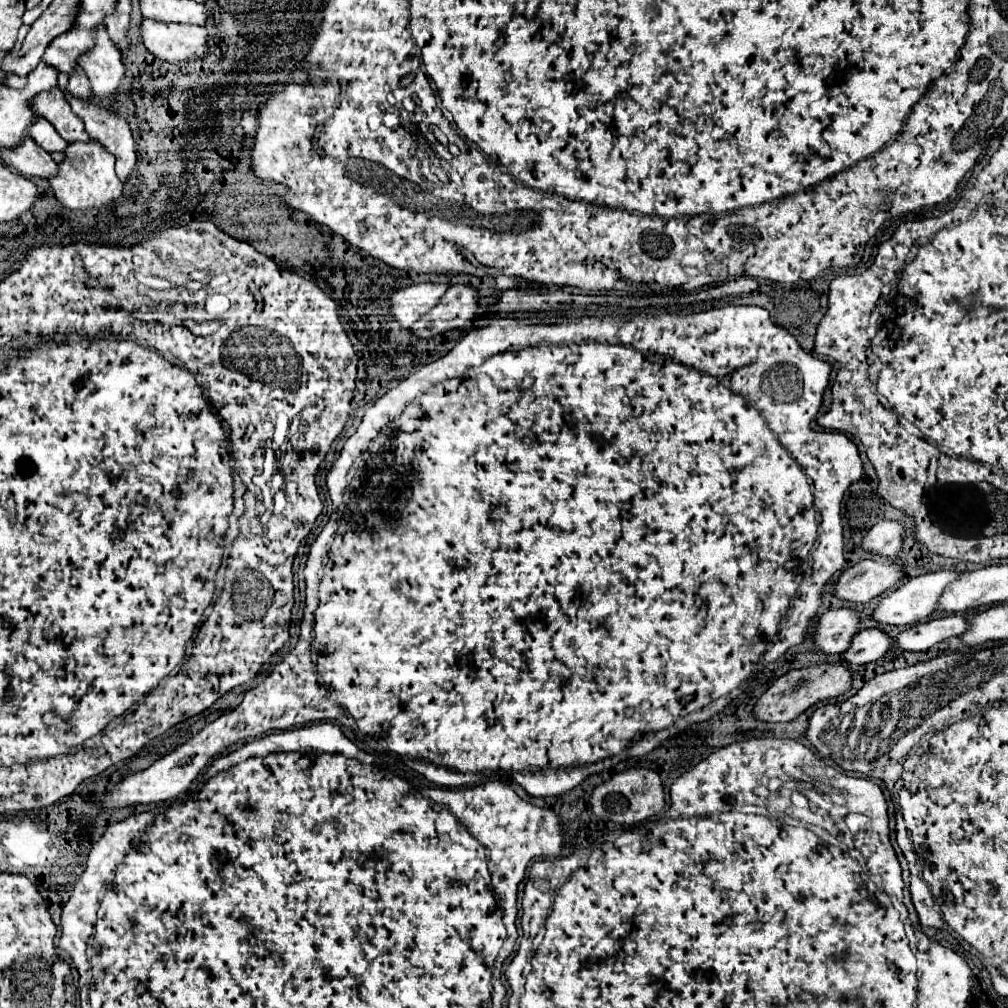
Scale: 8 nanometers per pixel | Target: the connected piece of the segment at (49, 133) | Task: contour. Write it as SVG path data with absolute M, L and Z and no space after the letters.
M43 117L37 119L31 129L29 129L29 137L33 137L35 143L39 143L45 151L53 153L53 151L65 151L67 149L67 141L55 131L55 127L45 121Z

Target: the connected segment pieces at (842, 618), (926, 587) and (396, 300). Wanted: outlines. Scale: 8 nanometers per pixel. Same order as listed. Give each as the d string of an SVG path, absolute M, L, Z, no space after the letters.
M851 607L831 609L821 615L815 631L815 649L823 653L843 653L859 633L859 611Z
M937 571L937 573L927 573L927 575L921 575L921 577L913 577L881 601L881 605L873 611L873 619L877 619L879 623L897 625L897 627L927 621L937 611L937 601L941 601L941 593L953 581L957 581L957 577L961 577L961 571Z
M419 283L403 287L391 297L391 313L401 323L401 327L411 327L413 321L423 317L437 301L445 295L449 285L443 283Z

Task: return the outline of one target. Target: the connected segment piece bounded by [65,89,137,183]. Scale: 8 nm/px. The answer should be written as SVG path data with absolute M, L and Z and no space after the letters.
M67 89L65 97L71 103L73 111L83 119L89 137L105 145L105 149L117 157L117 177L123 183L129 183L131 171L135 169L137 163L137 153L135 153L133 135L125 119L115 111L107 111L103 107L97 107L95 103L83 103L71 97Z

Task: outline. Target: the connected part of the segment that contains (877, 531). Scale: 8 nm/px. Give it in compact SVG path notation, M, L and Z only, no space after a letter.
M879 521L863 539L863 549L881 557L895 557L903 549L905 527L901 521Z

